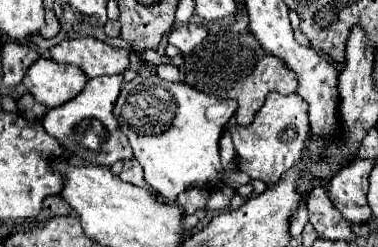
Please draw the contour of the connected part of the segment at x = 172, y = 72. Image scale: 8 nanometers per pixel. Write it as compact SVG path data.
M164 64L158 65L156 67L156 74L160 79L173 82L180 83L181 81L181 73L178 67L174 67L174 65L168 65L168 67L164 67Z

